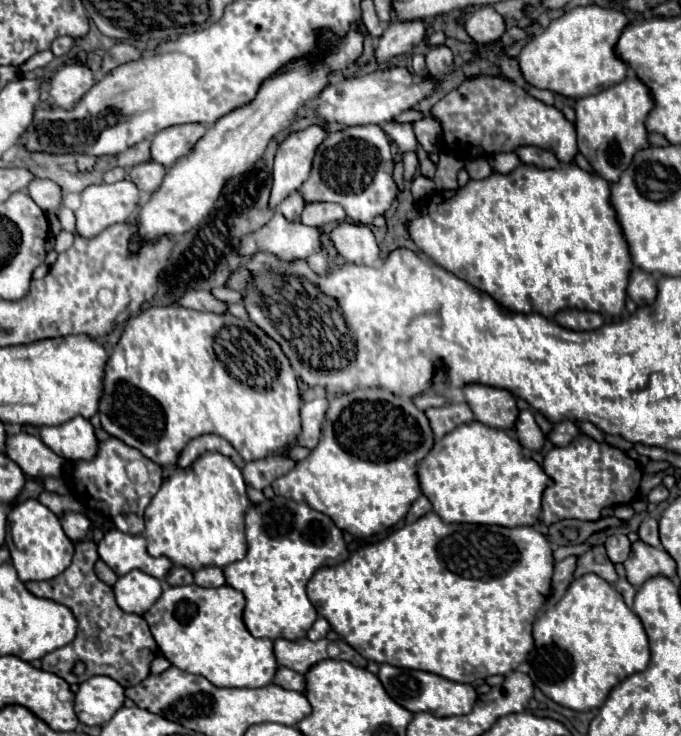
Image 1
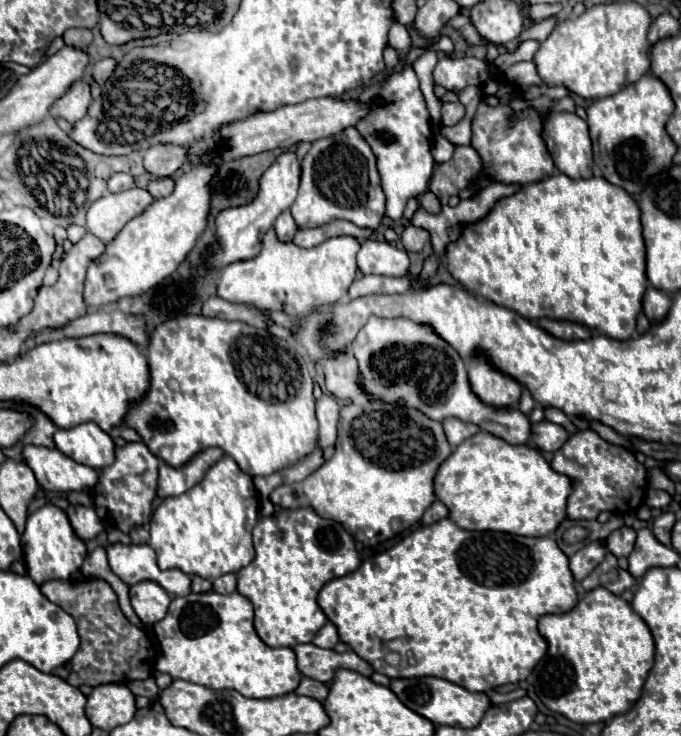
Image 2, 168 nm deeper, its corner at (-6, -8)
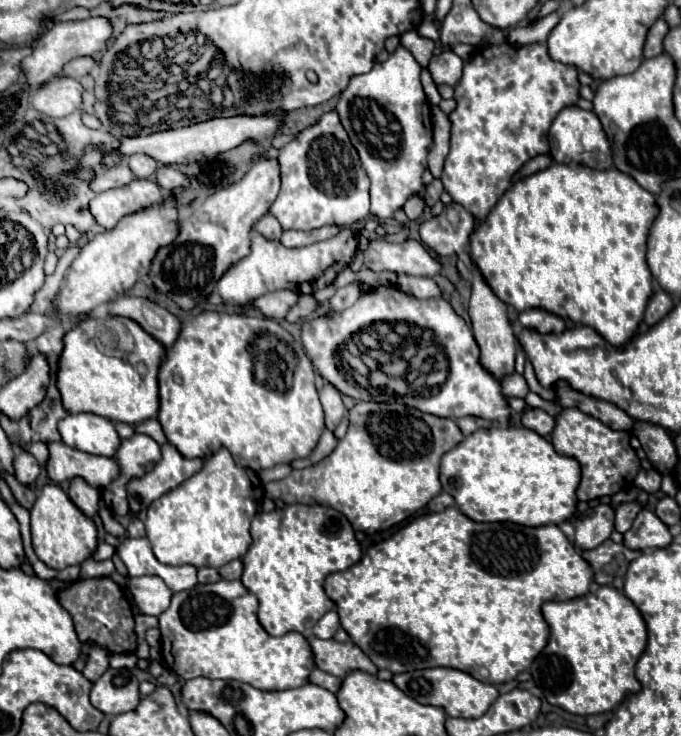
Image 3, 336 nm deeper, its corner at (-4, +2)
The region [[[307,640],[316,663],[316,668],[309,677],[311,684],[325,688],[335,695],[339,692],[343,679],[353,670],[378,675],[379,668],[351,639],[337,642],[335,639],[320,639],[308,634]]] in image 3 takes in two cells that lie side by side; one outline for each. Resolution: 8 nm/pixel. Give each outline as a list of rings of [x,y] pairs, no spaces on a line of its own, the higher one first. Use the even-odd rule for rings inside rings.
[[[308,634],[307,640],[319,670],[343,679],[353,670],[378,675],[379,668],[351,639],[346,642],[337,642],[335,639],[320,639]]]
[[[317,667],[311,672],[309,677],[309,683],[325,688],[325,690],[333,692],[334,695],[339,692],[342,682],[343,678],[332,676],[332,674],[319,670]]]

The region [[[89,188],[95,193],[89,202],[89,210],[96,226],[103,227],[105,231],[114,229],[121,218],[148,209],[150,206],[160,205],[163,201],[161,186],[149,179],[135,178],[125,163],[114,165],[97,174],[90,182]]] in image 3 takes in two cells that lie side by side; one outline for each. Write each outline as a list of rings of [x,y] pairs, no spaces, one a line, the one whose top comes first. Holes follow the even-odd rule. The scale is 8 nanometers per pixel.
[[[125,163],[114,165],[103,171],[101,174],[97,174],[93,177],[92,182],[89,184],[89,188],[94,193],[104,192],[111,188],[121,188],[128,186],[132,180],[135,179],[132,171],[128,169],[128,165]]]
[[[135,178],[128,186],[95,193],[89,202],[89,210],[98,228],[112,230],[121,218],[160,205],[162,192],[159,184],[149,179]]]

